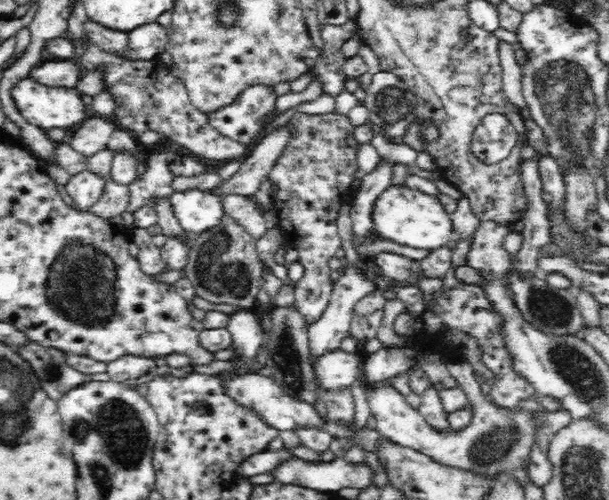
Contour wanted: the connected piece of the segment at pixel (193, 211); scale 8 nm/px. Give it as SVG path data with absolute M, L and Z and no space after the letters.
M186 188L169 197L182 228L192 236L218 224L222 216L223 204L212 190Z

